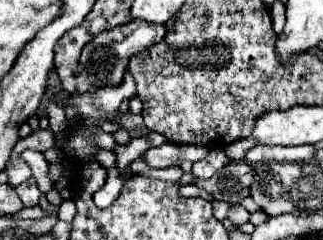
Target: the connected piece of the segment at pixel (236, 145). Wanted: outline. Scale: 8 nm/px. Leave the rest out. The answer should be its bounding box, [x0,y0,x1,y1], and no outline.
[225,137,257,161]

